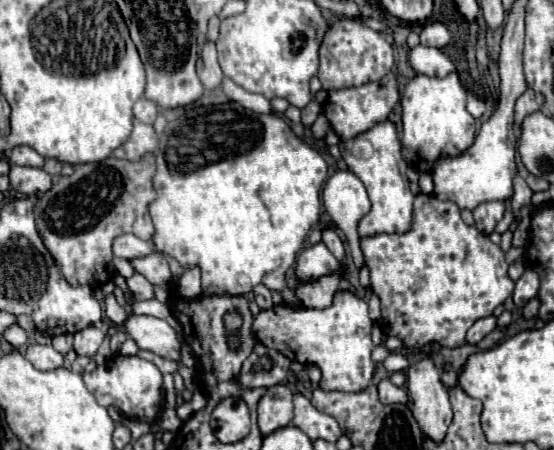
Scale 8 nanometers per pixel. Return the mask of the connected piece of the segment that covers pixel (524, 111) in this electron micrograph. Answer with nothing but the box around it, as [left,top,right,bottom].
[514,90,538,124]

